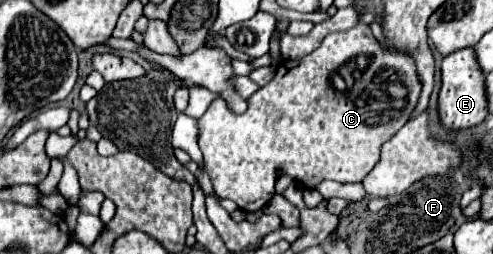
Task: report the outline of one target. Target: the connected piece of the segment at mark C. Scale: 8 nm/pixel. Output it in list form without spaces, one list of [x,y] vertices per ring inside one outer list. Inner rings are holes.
[[[362,21],[350,29],[350,31],[344,31],[344,33],[332,33],[332,35],[326,35],[324,41],[320,43],[318,49],[314,49],[312,53],[304,55],[302,59],[298,61],[282,61],[278,67],[276,67],[276,75],[270,83],[266,83],[264,87],[260,87],[256,93],[252,93],[246,103],[246,111],[244,113],[234,113],[230,109],[230,105],[218,97],[210,103],[210,107],[206,109],[206,113],[200,117],[200,137],[198,137],[198,145],[200,145],[200,151],[204,155],[204,165],[206,165],[206,171],[208,171],[208,177],[214,185],[214,191],[220,195],[220,197],[226,197],[226,199],[232,199],[242,211],[248,211],[248,213],[254,213],[254,211],[260,211],[268,205],[268,201],[274,197],[276,193],[276,179],[280,173],[288,173],[296,183],[300,183],[304,189],[314,189],[318,183],[322,183],[324,179],[332,179],[332,181],[340,181],[340,183],[356,183],[356,181],[362,181],[370,171],[372,167],[378,163],[380,159],[380,147],[394,137],[394,133],[410,119],[410,113],[418,101],[418,93],[420,93],[420,85],[418,85],[418,75],[416,75],[416,69],[414,69],[414,61],[410,61],[410,57],[402,57],[400,53],[382,53],[382,49],[378,49],[378,43],[370,31],[368,25],[364,25]],[[358,55],[366,55],[370,59],[368,67],[366,69],[358,69],[356,67],[356,59]]]

